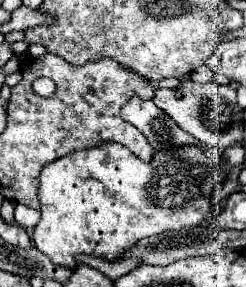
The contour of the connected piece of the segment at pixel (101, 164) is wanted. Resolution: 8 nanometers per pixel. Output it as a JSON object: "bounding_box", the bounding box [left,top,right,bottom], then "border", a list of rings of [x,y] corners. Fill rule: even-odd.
{"bounding_box":[34,141,226,269],"border":[[[104,141],[96,147],[74,151],[44,165],[40,171],[38,187],[42,217],[34,227],[34,245],[56,265],[72,269],[76,267],[74,257],[78,253],[88,253],[114,261],[120,257],[120,253],[124,253],[124,249],[130,249],[136,241],[144,237],[158,235],[162,231],[178,231],[182,227],[194,227],[202,223],[212,209],[212,195],[216,187],[226,179],[226,165],[220,167],[220,153],[212,153],[214,157],[210,159],[208,147],[182,145],[166,151],[154,151],[152,159],[144,163],[122,145]]]}

